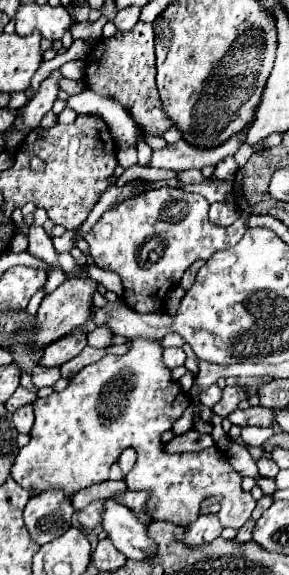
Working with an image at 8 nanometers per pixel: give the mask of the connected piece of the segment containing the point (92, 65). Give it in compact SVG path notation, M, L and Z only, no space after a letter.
M138 21L130 31L116 33L110 39L100 41L86 59L86 85L88 89L120 101L134 121L140 125L144 135L162 135L172 129L174 123L164 115L162 103L156 91L156 69L154 69L154 29L152 23Z

